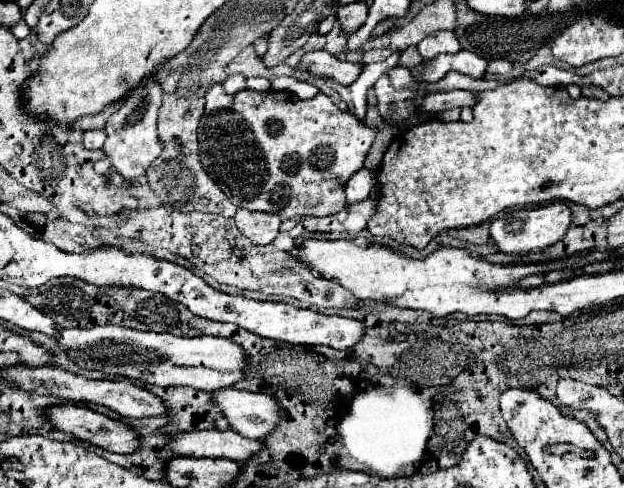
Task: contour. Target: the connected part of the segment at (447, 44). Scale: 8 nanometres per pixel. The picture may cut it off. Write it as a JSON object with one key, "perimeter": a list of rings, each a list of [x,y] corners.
{"perimeter":[[[452,30],[434,32],[418,44],[418,52],[422,54],[422,58],[428,58],[428,60],[436,58],[442,52],[458,52],[458,50],[460,50],[460,42]]]}

